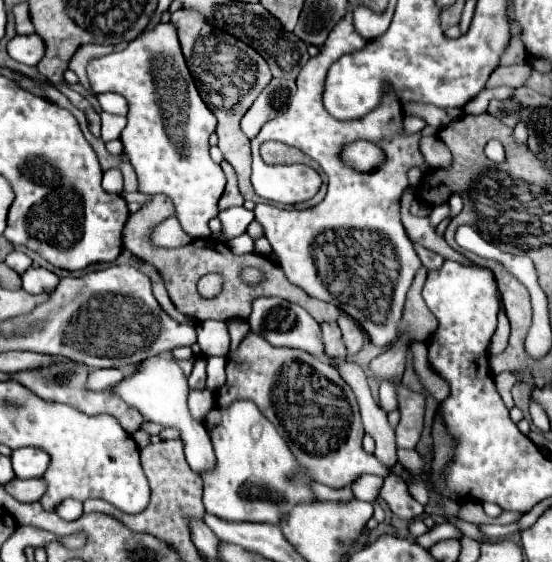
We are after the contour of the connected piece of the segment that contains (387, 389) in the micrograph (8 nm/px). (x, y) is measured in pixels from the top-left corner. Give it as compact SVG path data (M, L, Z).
M381 381L381 389L379 389L379 407L385 413L391 413L397 409L397 397L395 397L395 387L391 381Z

